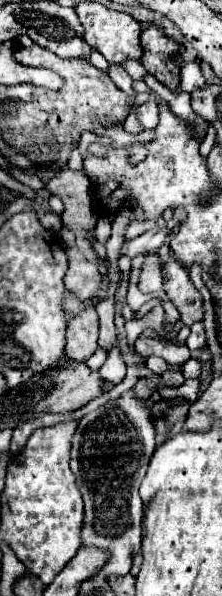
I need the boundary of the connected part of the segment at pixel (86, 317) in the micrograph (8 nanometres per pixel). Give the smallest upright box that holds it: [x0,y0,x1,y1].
[66,306,98,360]

